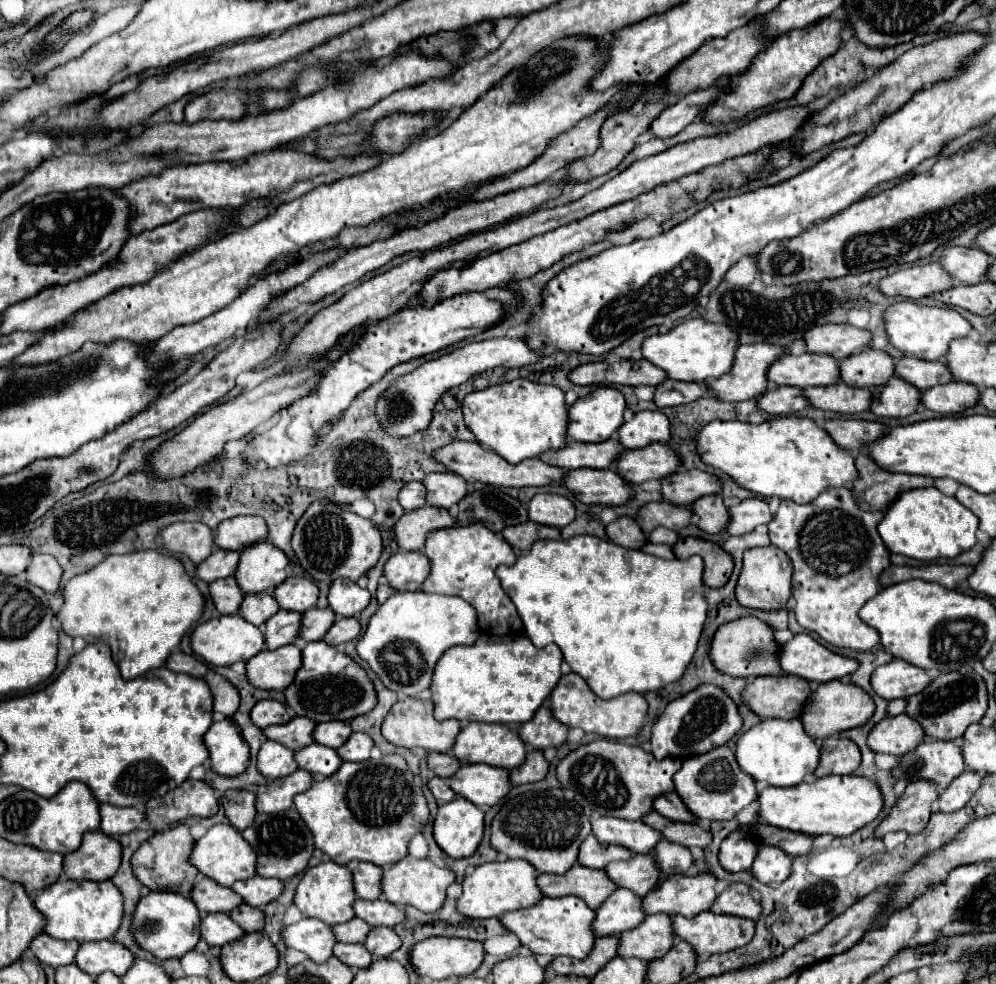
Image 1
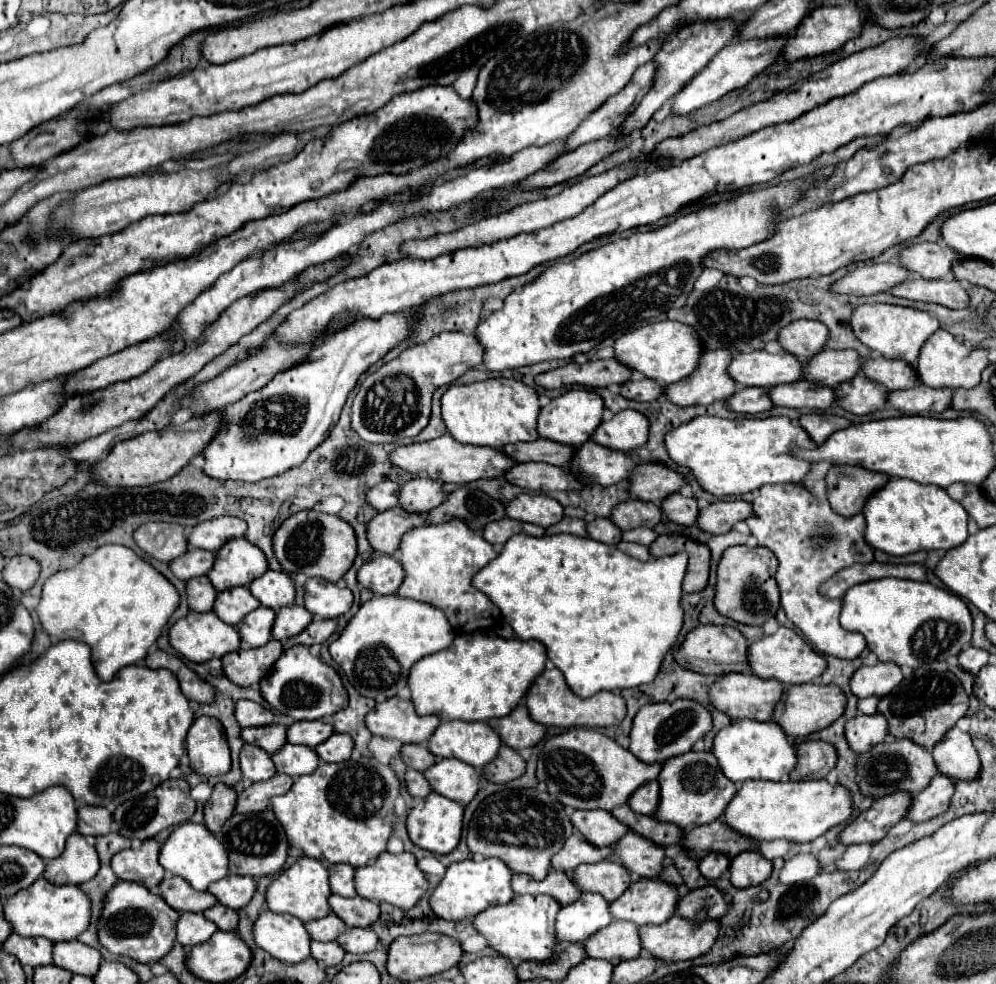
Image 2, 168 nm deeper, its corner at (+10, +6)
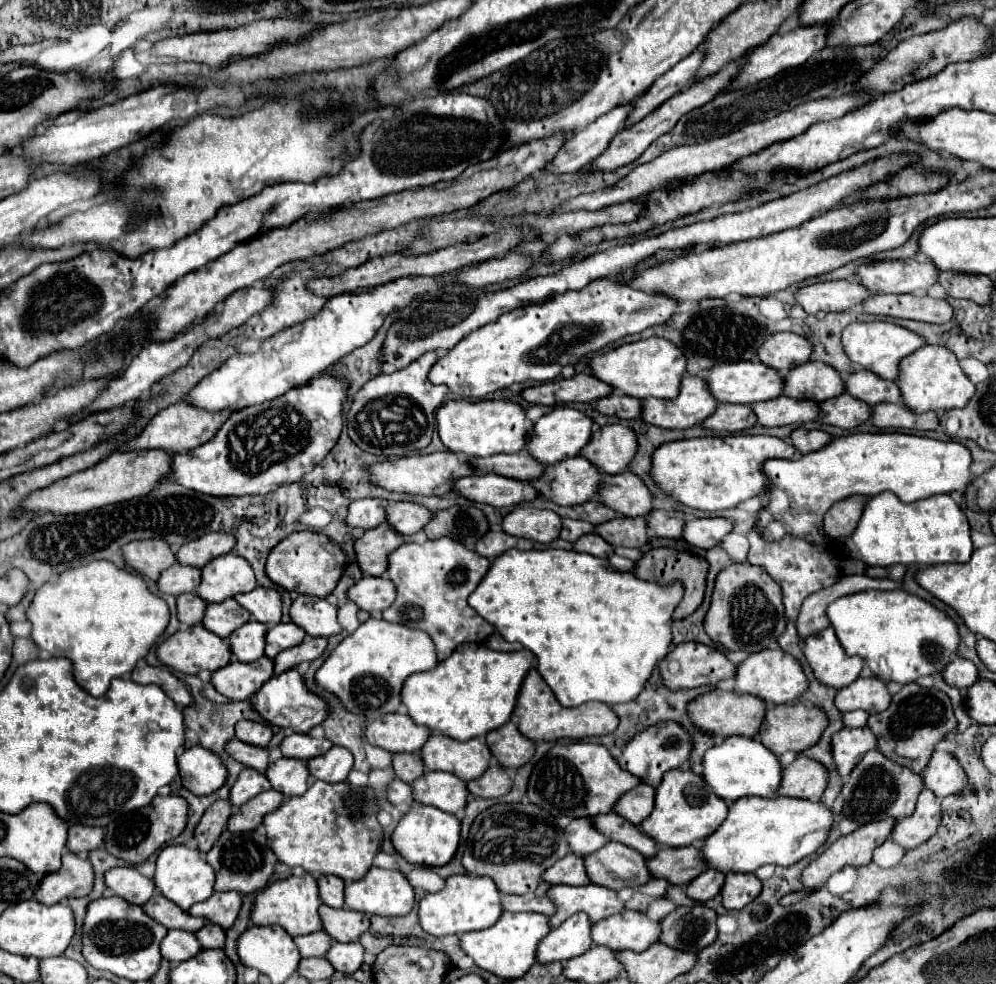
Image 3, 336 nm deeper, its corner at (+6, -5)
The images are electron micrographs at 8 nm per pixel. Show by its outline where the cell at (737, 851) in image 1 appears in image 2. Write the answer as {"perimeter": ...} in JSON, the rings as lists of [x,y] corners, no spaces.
{"perimeter":[[[705,854],[701,858],[701,864],[699,864],[699,870],[705,878],[709,880],[715,880],[719,876],[723,876],[727,870],[729,870],[729,858],[723,858],[723,854]]]}

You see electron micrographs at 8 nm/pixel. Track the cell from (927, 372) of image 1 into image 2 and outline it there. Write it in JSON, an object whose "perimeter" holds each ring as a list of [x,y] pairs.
{"perimeter":[[[883,356],[869,358],[865,360],[861,372],[879,384],[885,384],[889,390],[903,390],[919,384],[919,378],[913,366],[907,366],[907,362],[899,358],[895,360],[883,358]]]}

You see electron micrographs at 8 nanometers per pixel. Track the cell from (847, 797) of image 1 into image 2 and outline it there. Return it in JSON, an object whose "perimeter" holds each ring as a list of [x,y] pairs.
{"perimeter":[[[747,780],[729,802],[727,824],[759,842],[787,838],[793,842],[811,842],[825,834],[829,828],[847,822],[853,814],[851,792],[841,784],[829,784],[827,780],[803,780],[803,782],[759,782]]]}

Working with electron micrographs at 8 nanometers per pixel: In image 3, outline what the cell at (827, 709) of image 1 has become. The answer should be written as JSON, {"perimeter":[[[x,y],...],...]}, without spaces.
{"perimeter":[[[797,701],[797,703],[791,703],[791,705],[775,705],[775,707],[767,709],[761,731],[759,731],[759,739],[775,755],[781,755],[785,751],[801,753],[801,751],[809,749],[811,745],[815,745],[819,741],[825,727],[827,727],[827,717],[819,707],[803,705],[803,703]]]}

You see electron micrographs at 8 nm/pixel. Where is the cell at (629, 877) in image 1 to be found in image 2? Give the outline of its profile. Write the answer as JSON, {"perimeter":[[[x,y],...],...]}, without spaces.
{"perimeter":[[[603,860],[603,862],[595,862],[595,864],[577,866],[573,870],[573,880],[585,892],[599,892],[609,902],[613,902],[631,884],[631,872],[619,862]]]}

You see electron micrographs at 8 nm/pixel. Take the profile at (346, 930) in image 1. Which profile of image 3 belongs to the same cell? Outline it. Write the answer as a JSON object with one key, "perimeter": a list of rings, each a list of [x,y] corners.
{"perimeter":[[[315,931],[293,939],[301,957],[323,957],[331,947],[331,937],[325,931]]]}

